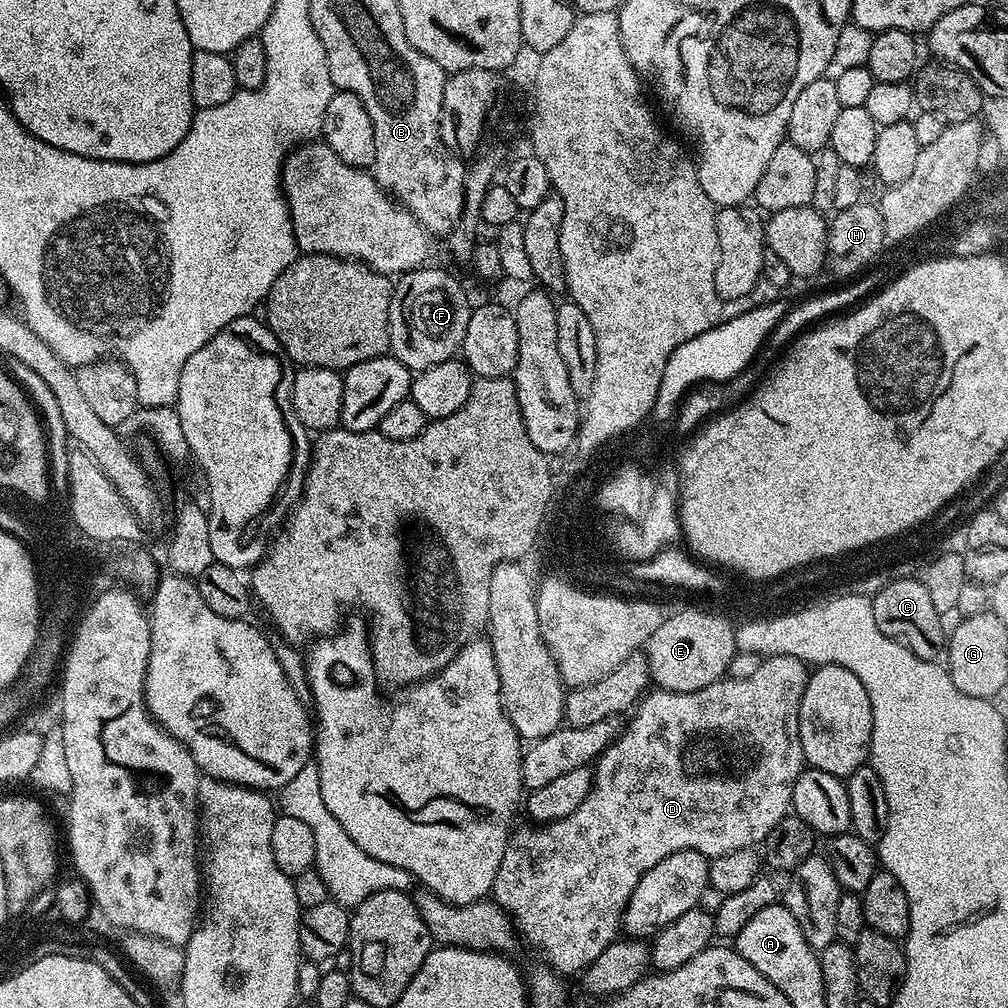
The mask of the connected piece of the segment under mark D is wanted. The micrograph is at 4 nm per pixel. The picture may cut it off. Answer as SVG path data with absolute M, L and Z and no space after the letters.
M770 656L762 660L758 670L750 678L741 680L721 678L697 692L649 691L635 709L636 717L629 722L628 729L625 727L595 761L592 789L582 802L582 806L578 806L578 810L574 810L570 818L533 827L533 832L524 828L521 832L511 833L508 848L502 858L502 866L498 866L496 885L493 886L490 896L503 912L508 913L522 940L524 936L525 942L530 947L537 948L544 955L543 963L547 967L564 978L567 978L571 972L583 973L621 935L624 907L628 905L630 894L634 894L634 886L638 886L642 874L646 874L646 870L654 870L654 866L658 866L662 858L682 850L694 850L702 853L703 856L713 858L730 854L731 851L743 848L755 849L763 845L770 829L778 826L778 822L782 822L782 818L789 815L792 806L792 784L806 768L798 730L798 710L809 675L809 665L803 660L793 656Z

